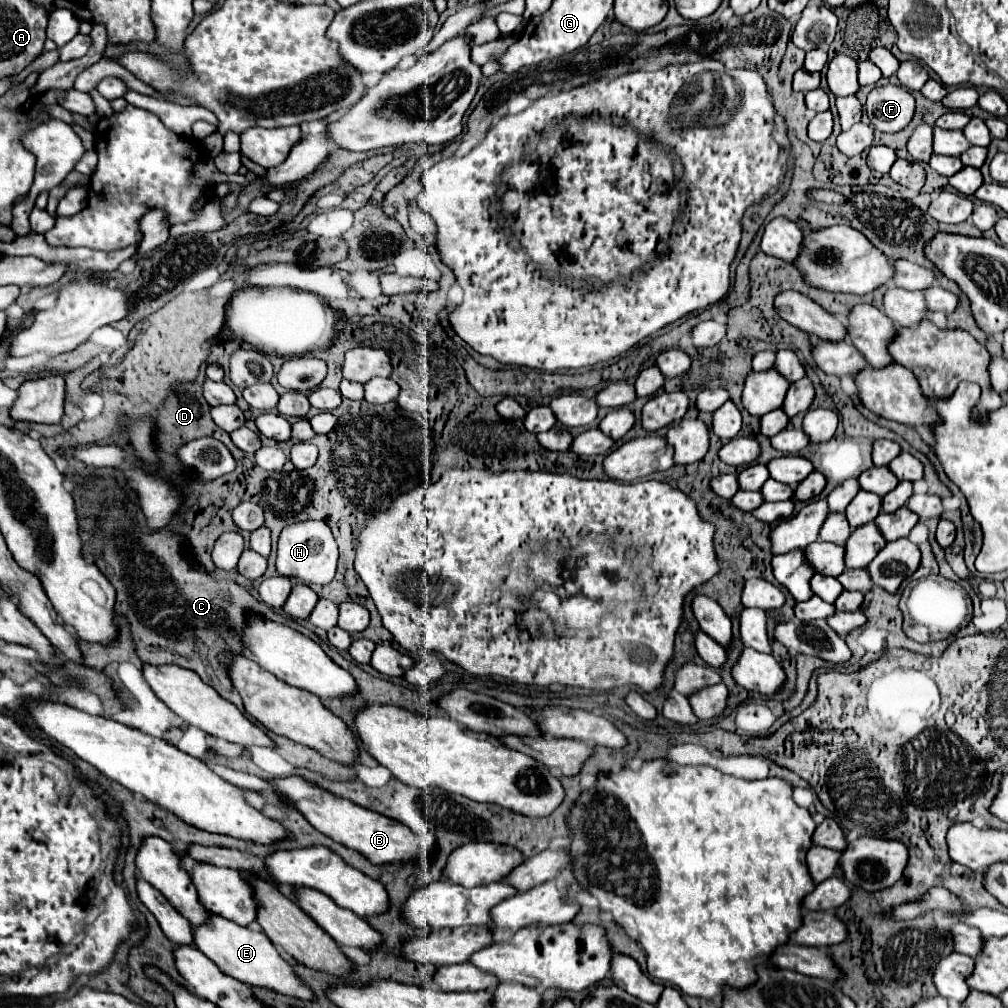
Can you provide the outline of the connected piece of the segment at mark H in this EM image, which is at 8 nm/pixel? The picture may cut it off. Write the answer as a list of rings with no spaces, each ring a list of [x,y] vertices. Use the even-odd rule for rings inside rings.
[[[318,521],[294,523],[282,531],[278,539],[278,557],[276,557],[276,569],[280,575],[296,577],[298,581],[308,585],[312,583],[326,585],[334,579],[336,563],[338,563],[338,545],[326,523],[318,523]]]

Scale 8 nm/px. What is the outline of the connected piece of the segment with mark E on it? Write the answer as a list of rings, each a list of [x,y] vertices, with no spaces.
[[[210,915],[210,927],[194,927],[194,939],[196,939],[196,947],[208,959],[212,959],[222,969],[222,973],[232,975],[242,983],[272,989],[280,995],[296,997],[300,1001],[316,999],[314,991],[294,973],[288,959],[280,955],[280,951],[270,943],[270,939],[264,933],[254,933],[246,927],[238,927],[236,923],[230,923],[228,919]]]

